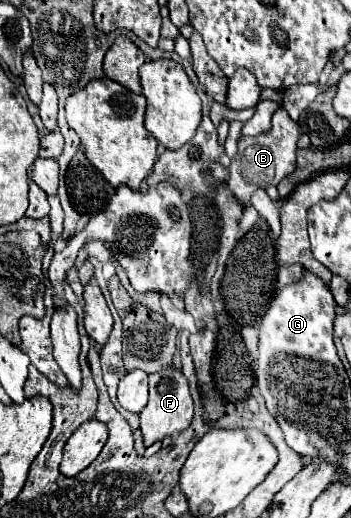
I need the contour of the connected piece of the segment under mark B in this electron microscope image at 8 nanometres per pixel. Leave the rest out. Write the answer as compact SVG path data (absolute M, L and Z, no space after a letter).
M281 107L273 113L271 131L259 137L239 137L237 153L229 167L229 187L239 201L249 203L255 189L265 189L267 185L277 185L295 169L295 151L297 151L299 127L289 119L287 111Z

